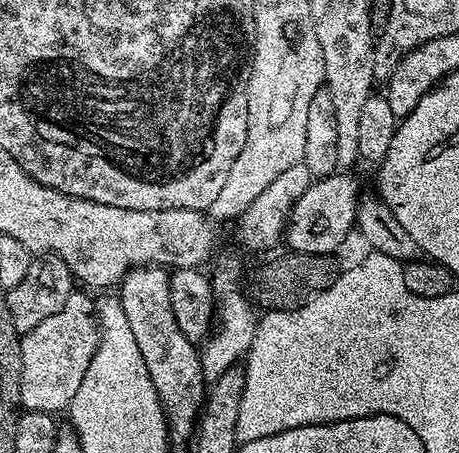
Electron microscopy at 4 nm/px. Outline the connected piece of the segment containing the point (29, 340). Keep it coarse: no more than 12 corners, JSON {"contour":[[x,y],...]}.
{"contour":[[74,290],[21,338],[20,407],[64,413],[101,334]]}

